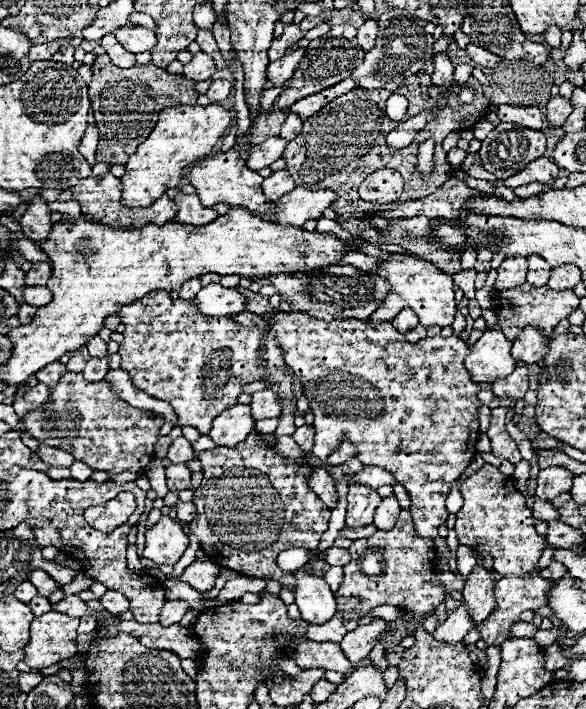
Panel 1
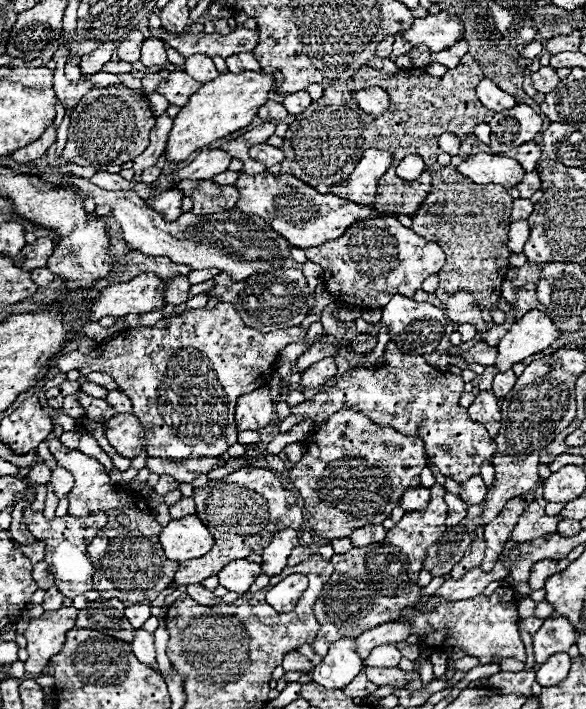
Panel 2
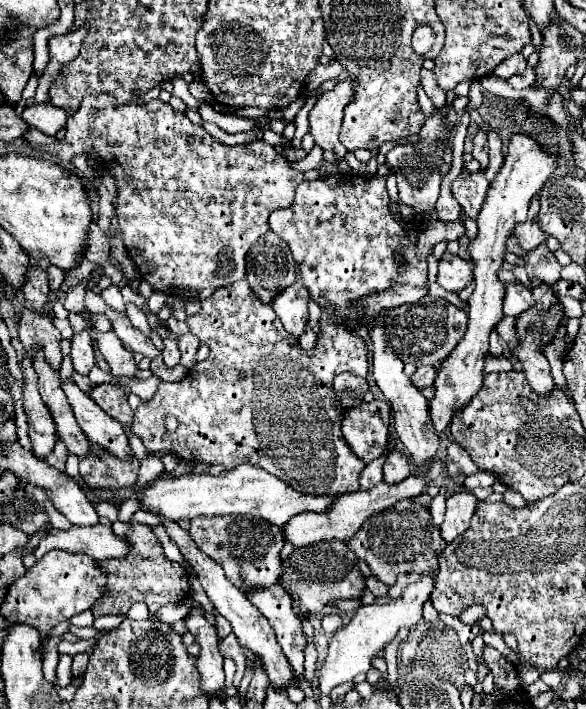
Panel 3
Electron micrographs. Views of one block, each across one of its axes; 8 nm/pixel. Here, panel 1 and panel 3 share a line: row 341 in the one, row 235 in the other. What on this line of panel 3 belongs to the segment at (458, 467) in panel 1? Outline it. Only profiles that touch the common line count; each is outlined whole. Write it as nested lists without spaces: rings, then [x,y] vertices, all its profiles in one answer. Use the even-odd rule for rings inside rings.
[[[332,174],[326,178],[318,178],[314,182],[302,182],[296,188],[296,198],[292,206],[284,210],[276,210],[270,216],[270,228],[274,234],[278,234],[288,246],[290,252],[300,268],[300,276],[304,286],[310,290],[310,298],[316,300],[320,306],[334,306],[340,316],[350,326],[358,326],[356,316],[348,312],[348,300],[354,300],[356,296],[366,296],[372,292],[380,292],[390,288],[392,284],[412,284],[412,286],[424,286],[428,280],[428,268],[426,268],[426,256],[428,252],[442,240],[458,240],[466,234],[466,228],[462,222],[436,222],[417,226],[418,244],[414,246],[406,232],[404,222],[396,220],[388,212],[388,192],[386,192],[386,178],[380,176],[350,176],[350,174]],[[402,252],[408,260],[408,268],[398,268],[394,262],[394,254]]]

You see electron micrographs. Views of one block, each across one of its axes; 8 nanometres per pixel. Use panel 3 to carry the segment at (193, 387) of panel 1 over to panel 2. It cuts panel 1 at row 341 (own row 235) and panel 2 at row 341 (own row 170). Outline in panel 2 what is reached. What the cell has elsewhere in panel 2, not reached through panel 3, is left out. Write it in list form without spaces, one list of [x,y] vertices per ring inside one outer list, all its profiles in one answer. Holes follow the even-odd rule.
[[[218,302],[214,308],[186,308],[180,316],[162,318],[150,328],[126,328],[112,340],[96,346],[90,354],[80,354],[78,350],[72,350],[66,356],[58,358],[58,370],[80,370],[82,376],[90,372],[110,374],[118,388],[132,400],[132,414],[136,414],[136,418],[140,418],[140,422],[148,426],[148,456],[184,462],[202,456],[222,456],[230,446],[236,444],[238,430],[234,424],[234,406],[238,396],[266,386],[274,374],[278,354],[288,344],[302,342],[304,338],[306,328],[302,326],[290,326],[272,332],[248,328],[230,302]]]

